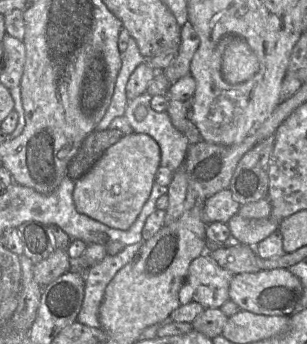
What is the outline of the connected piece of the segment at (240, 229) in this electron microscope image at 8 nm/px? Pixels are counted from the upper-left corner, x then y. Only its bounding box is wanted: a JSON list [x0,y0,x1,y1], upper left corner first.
[227,214,279,246]

